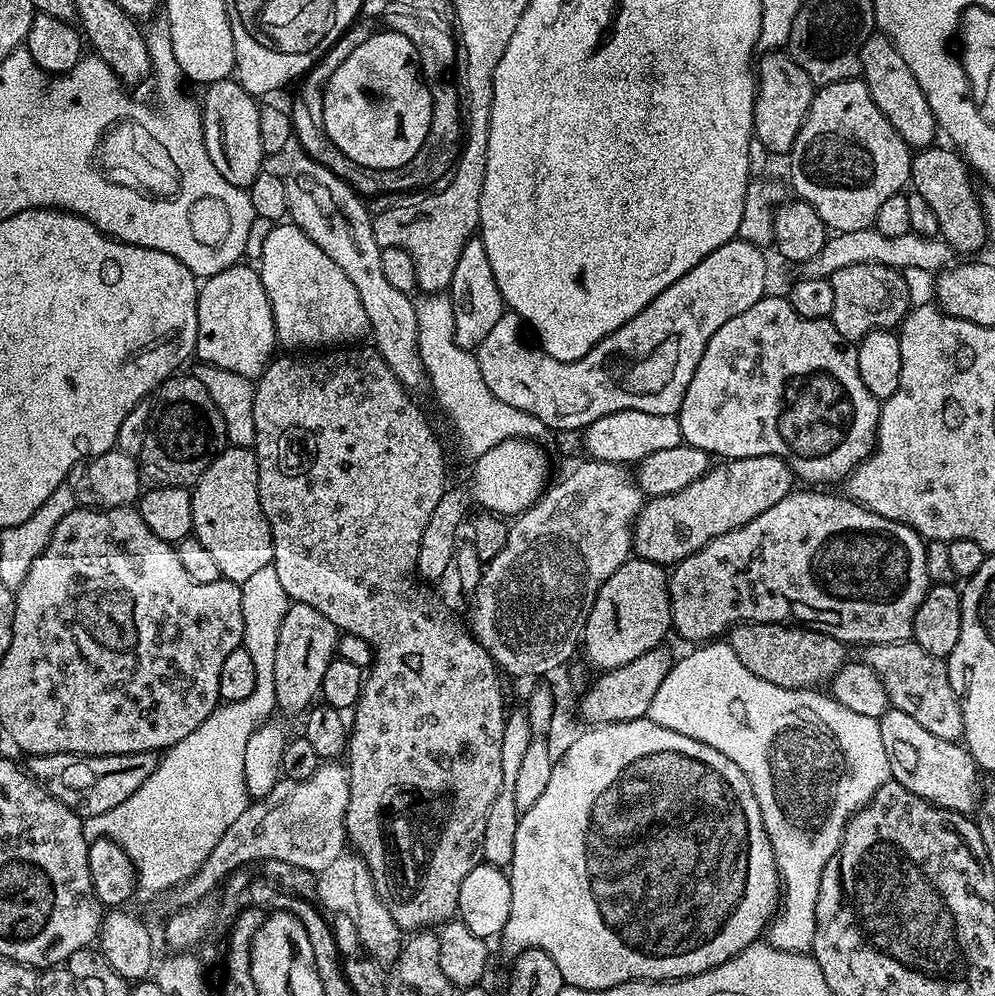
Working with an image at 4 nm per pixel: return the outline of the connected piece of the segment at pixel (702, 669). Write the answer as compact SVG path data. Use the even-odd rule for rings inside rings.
M704 642L693 647L689 656L684 656L680 661L673 663L668 669L666 678L662 678L662 686L658 686L658 694L654 694L654 702L650 702L650 710L647 719L653 720L658 726L666 726L666 730L674 730L678 734L686 734L686 738L694 738L698 742L704 742L706 746L712 746L718 750L718 754L726 754L738 770L746 774L746 778L752 787L752 793L756 796L758 806L762 810L762 826L768 835L768 841L774 854L776 873L780 875L782 885L782 899L778 905L778 911L772 917L767 929L767 943L783 952L807 953L814 942L814 930L816 929L816 903L818 902L818 886L822 878L822 870L826 870L826 862L834 856L838 846L844 837L844 828L853 814L864 808L874 798L874 794L886 783L892 775L890 762L886 762L886 746L882 746L882 732L879 720L866 718L866 714L858 714L855 710L846 710L842 702L832 699L831 695L823 691L810 688L783 688L774 686L774 682L765 682L758 678L758 674L750 674L742 662L738 662L738 654L726 642Z

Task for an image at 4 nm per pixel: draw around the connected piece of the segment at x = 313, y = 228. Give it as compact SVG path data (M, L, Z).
M297 155L297 160L289 166L288 172L283 173L284 185L286 186L286 206L291 223L301 228L315 244L322 246L338 266L342 266L342 274L354 282L354 290L358 290L358 298L362 298L362 310L366 310L368 315L368 327L370 336L376 339L375 351L386 362L394 374L401 380L404 387L409 390L425 387L426 373L422 366L422 358L418 350L418 316L416 314L416 304L413 297L402 290L394 290L382 271L381 246L374 238L372 229L372 216L367 203L353 190L345 180L339 180L334 173L326 170L326 166L318 166L308 156Z

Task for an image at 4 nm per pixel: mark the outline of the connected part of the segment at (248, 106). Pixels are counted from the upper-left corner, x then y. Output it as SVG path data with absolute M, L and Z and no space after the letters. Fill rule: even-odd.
M235 78L215 81L207 85L202 100L202 115L204 118L204 145L206 154L210 154L210 162L234 186L249 189L265 167L266 157L262 150L262 137L258 131L258 114L261 105L257 97L250 95Z

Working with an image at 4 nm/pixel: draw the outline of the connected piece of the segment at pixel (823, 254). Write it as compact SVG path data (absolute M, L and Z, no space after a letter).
M873 226L853 232L829 235L828 241L822 246L820 253L808 260L806 272L810 276L830 278L838 270L851 264L881 264L897 270L913 268L936 274L949 267L953 260L954 249L940 236L920 236L916 232L910 231L902 234L899 238L886 238L886 234L882 234Z

